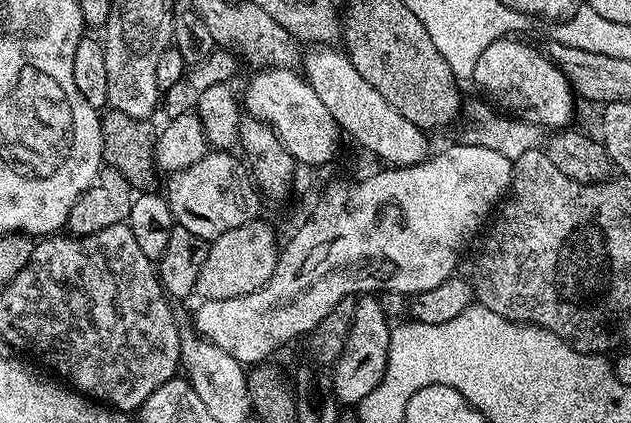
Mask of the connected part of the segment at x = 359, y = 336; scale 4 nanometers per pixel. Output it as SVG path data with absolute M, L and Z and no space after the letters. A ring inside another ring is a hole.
M376 294L360 296L357 299L355 321L351 325L351 333L345 342L343 353L331 367L333 392L341 405L356 405L371 393L379 381L383 381L383 373L387 369L387 349L389 348L389 332L391 321L380 308Z

